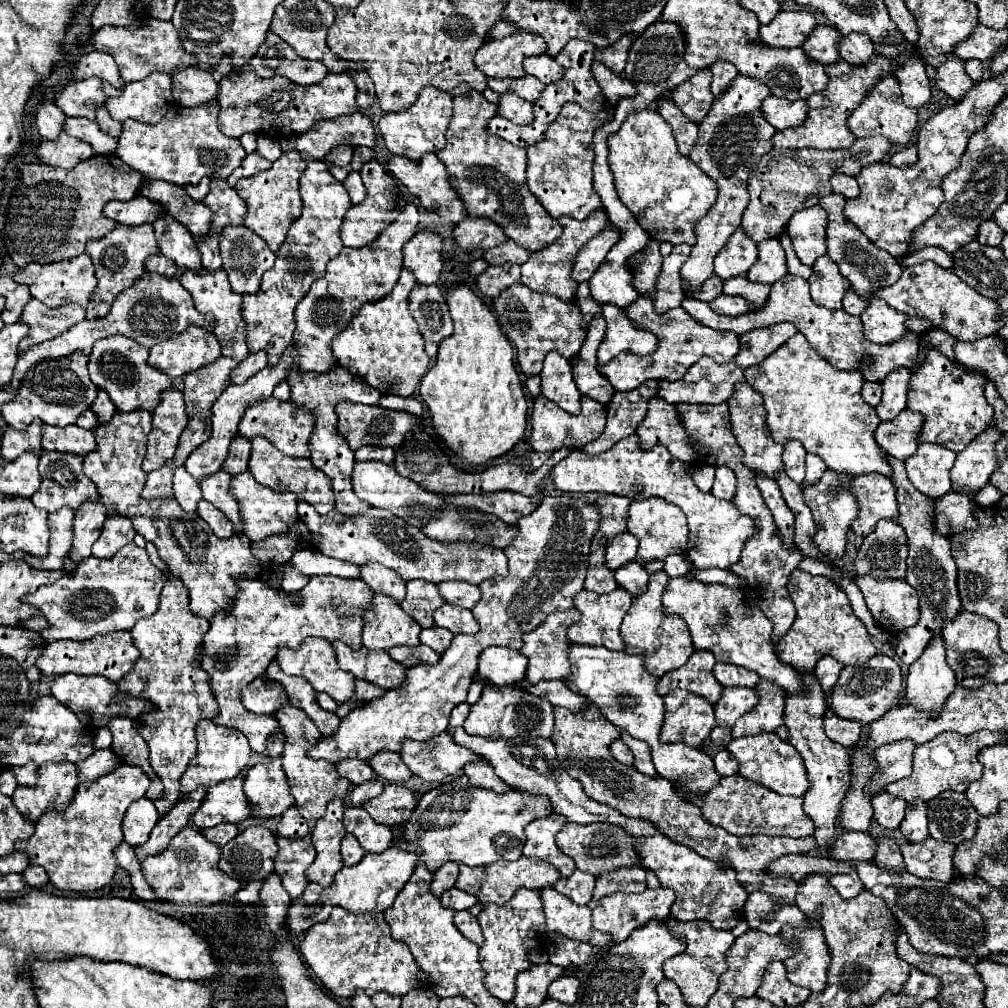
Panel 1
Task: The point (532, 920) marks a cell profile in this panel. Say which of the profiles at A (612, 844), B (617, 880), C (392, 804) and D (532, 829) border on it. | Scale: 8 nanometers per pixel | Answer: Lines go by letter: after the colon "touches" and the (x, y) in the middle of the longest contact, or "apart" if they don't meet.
A: apart
B: apart
C: apart
D: apart

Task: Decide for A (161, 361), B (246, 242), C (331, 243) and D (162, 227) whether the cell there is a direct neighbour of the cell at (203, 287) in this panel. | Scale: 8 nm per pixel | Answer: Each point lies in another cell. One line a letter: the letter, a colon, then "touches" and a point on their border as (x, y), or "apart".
A: touches (218, 341)
B: touches (229, 283)
C: touches (245, 324)
D: touches (193, 271)

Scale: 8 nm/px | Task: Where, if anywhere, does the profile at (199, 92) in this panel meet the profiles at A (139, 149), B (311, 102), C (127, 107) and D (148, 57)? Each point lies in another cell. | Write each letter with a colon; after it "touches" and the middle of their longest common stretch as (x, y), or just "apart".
A: touches (194, 107)
B: touches (218, 89)
C: touches (171, 89)
D: touches (185, 69)

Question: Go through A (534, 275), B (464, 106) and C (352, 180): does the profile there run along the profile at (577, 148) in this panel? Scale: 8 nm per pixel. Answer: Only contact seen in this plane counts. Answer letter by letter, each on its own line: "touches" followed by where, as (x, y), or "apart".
A: touches (579, 219)
B: touches (530, 189)
C: apart

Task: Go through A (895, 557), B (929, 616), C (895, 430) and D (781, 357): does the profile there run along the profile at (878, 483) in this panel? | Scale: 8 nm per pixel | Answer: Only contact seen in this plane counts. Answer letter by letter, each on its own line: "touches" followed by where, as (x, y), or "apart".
A: touches (878, 522)
B: touches (896, 499)
C: apart
D: touches (876, 473)

